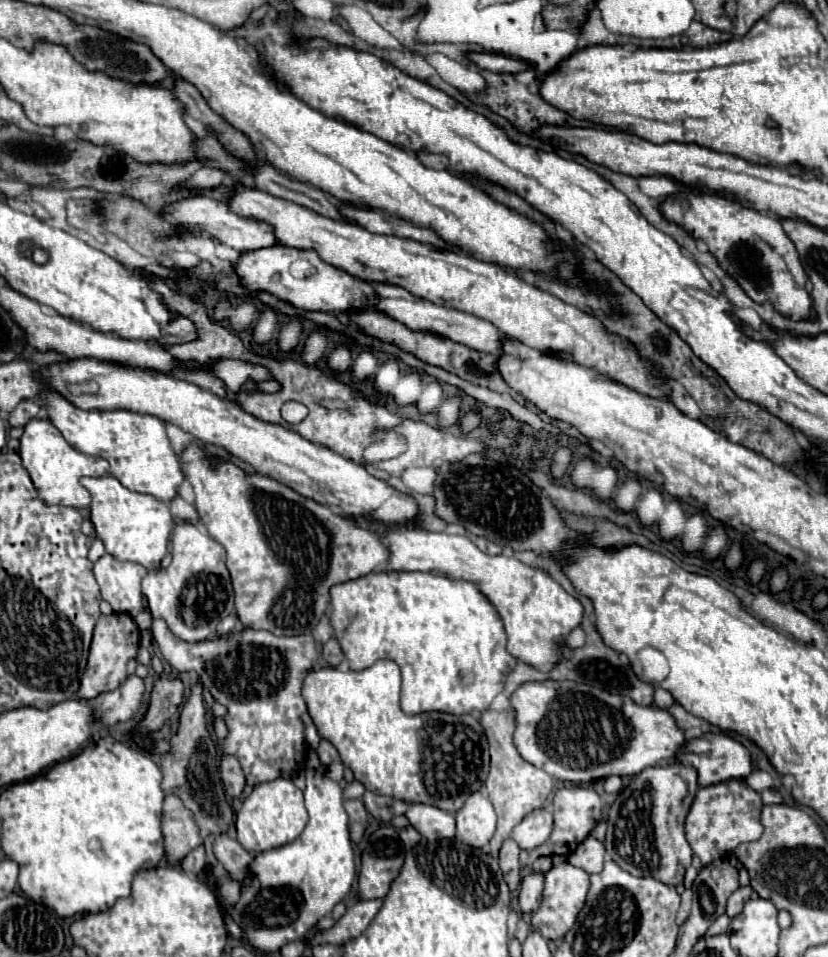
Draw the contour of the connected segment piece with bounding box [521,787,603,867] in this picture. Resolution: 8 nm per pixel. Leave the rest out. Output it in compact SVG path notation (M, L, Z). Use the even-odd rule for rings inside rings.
M563 787L553 797L553 813L555 813L555 827L553 827L549 841L533 851L521 851L521 865L523 867L529 867L541 855L565 855L565 857L571 855L577 849L577 845L589 835L589 831L601 821L603 803L601 803L601 797L593 789Z

